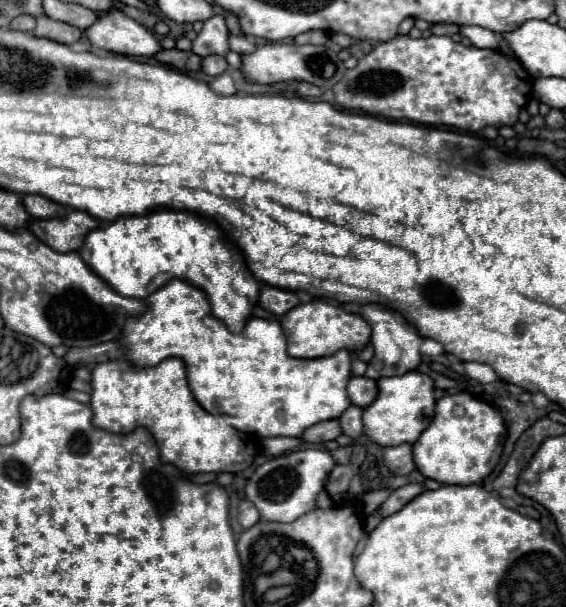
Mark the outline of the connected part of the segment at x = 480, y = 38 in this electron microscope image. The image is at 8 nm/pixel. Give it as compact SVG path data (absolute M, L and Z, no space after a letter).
M462 27L460 31L476 47L482 47L482 49L498 49L498 37L490 29L484 29L484 27Z

